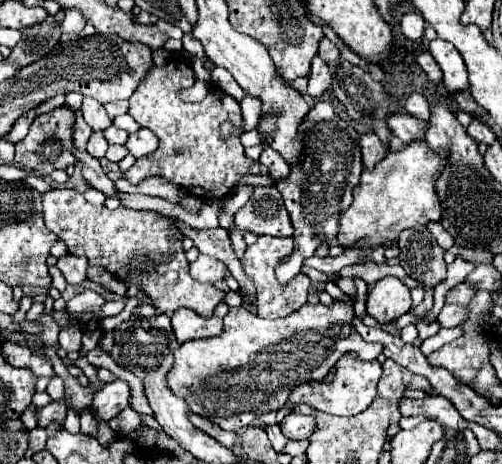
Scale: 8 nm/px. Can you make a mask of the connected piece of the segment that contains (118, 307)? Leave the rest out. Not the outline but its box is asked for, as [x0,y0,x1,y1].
[98,296,128,317]

